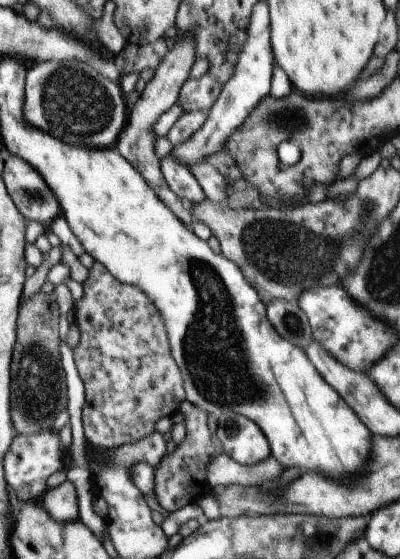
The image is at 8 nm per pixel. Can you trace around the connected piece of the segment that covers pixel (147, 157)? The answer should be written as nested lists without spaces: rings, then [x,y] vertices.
[[[190,33],[176,46],[174,46],[162,64],[155,70],[153,78],[146,83],[145,89],[140,93],[140,98],[129,109],[128,118],[122,126],[119,137],[115,143],[117,151],[143,176],[147,185],[157,194],[157,197],[186,225],[190,226],[195,220],[190,211],[183,207],[181,199],[167,185],[164,180],[160,159],[155,153],[155,121],[167,113],[178,101],[181,86],[188,80],[191,67],[196,60],[194,41]]]

